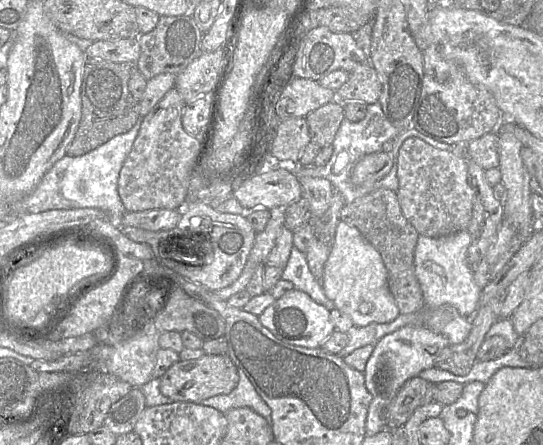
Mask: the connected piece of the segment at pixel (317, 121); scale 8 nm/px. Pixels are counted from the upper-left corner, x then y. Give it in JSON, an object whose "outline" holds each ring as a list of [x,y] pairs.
{"outline":[[[338,99],[310,112],[306,116],[306,120],[311,141],[320,147],[332,144],[344,118],[344,105]]]}

